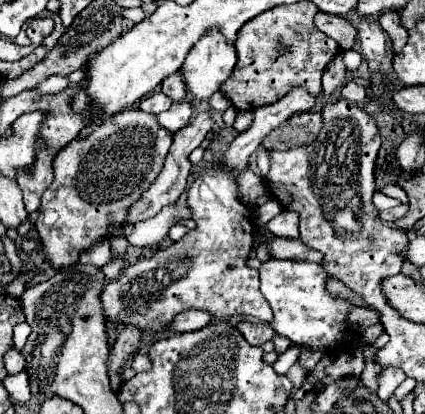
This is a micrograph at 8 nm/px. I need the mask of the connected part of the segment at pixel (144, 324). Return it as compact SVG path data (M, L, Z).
M295 88L279 102L261 106L253 112L251 128L231 142L221 164L199 176L187 190L187 208L197 226L173 246L155 252L153 258L143 258L137 264L127 266L117 280L111 280L105 286L101 300L107 320L135 324L141 332L163 332L167 322L179 312L201 308L215 318L245 314L271 324L273 314L259 290L259 272L247 266L257 226L251 218L253 210L243 202L235 176L247 170L249 156L263 138L279 126L279 122L285 122L295 112L309 112L313 106L315 98L307 90Z

